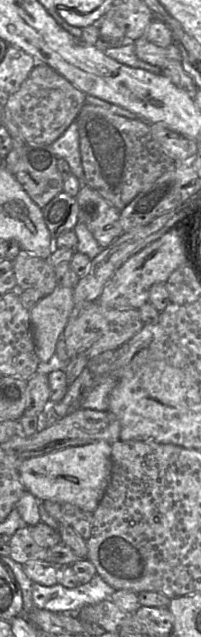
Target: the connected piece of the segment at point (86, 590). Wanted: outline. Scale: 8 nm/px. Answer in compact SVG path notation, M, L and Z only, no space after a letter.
M100 575L76 588L67 588L57 583L52 586L33 584L32 599L36 608L51 612L75 614L81 608L102 600L110 600L115 589L106 583Z

